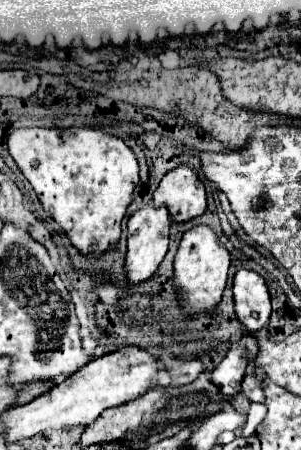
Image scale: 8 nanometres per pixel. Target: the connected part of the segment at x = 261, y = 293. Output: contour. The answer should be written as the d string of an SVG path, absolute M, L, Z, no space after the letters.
M245 268L239 270L235 274L233 296L235 296L235 314L249 332L257 332L269 324L271 298L259 274Z

